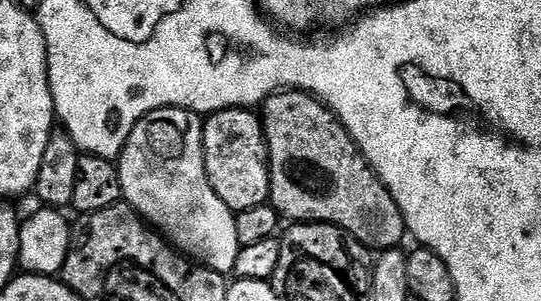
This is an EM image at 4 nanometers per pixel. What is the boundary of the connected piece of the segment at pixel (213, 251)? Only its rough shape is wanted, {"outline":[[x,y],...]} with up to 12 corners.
{"outline":[[158,108],[117,161],[123,200],[178,251],[234,273],[203,120]]}

